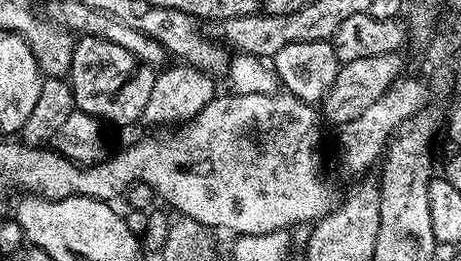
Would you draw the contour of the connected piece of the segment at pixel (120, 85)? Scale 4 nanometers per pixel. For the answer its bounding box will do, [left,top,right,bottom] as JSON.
[70,35,157,126]

